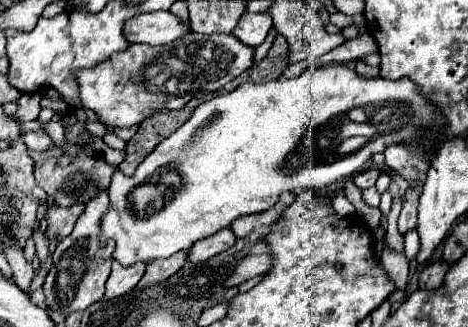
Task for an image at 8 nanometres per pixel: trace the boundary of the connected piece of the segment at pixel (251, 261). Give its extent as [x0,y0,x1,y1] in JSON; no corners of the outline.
[224,253,270,287]

